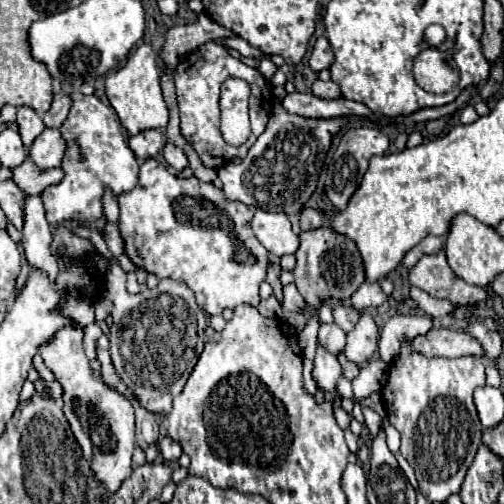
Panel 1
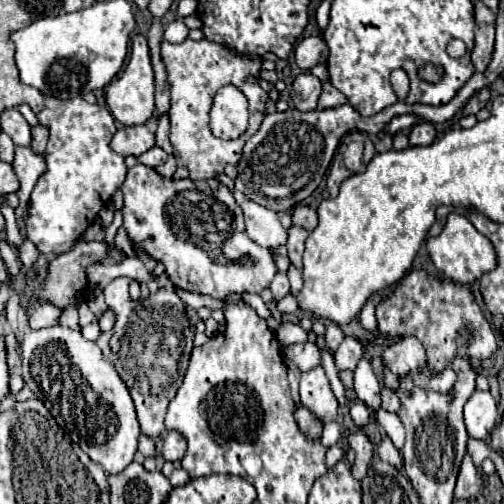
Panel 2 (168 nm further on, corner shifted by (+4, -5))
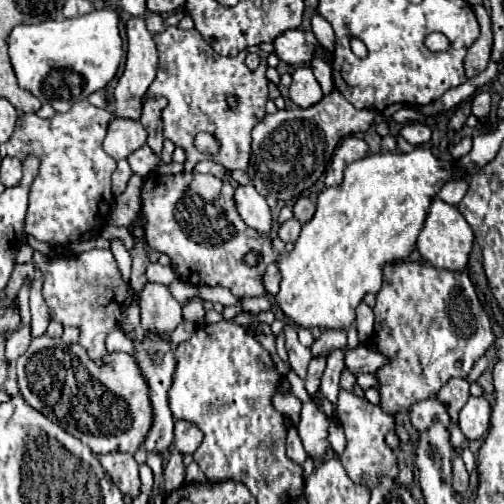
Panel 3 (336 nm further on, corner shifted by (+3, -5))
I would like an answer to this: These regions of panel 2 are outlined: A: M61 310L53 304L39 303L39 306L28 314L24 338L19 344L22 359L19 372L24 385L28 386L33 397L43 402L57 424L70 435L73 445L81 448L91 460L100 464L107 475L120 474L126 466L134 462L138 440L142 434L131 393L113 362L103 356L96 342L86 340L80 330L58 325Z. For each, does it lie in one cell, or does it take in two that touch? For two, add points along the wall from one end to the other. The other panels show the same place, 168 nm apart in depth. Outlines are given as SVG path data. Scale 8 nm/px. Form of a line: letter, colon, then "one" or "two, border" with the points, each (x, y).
A: two, border (57, 325), (54, 324), (38, 329), (32, 329), (27, 326)

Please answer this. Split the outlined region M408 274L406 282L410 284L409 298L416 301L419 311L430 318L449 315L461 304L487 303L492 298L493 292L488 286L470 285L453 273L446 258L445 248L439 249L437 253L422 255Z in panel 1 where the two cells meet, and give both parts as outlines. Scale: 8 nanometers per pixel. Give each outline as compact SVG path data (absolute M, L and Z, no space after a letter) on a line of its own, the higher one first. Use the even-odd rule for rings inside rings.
M445 248L439 249L437 253L422 255L408 274L406 282L410 286L455 305L487 303L492 298L493 292L488 286L470 285L453 273Z
M409 286L409 298L419 305L419 311L430 316L434 317L443 317L444 315L451 314L459 305L451 303L451 301L436 299L431 297L428 293L425 293L417 287Z

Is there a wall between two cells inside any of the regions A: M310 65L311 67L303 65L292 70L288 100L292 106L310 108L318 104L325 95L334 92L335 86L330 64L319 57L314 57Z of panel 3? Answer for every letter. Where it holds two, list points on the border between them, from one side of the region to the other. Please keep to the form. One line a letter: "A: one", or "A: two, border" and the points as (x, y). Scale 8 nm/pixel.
A: two, border (311, 67), (317, 81), (324, 95)

